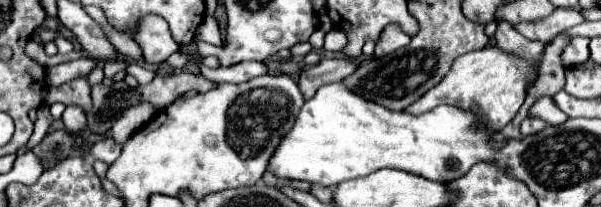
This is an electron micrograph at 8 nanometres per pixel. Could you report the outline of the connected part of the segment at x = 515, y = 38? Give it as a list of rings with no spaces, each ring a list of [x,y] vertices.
[[[497,21],[495,41],[501,49],[513,51],[513,53],[517,53],[521,57],[529,57],[529,59],[541,59],[543,57],[541,51],[545,49],[545,43],[541,45],[539,41],[525,39],[521,33],[515,31],[515,27],[509,21]]]

